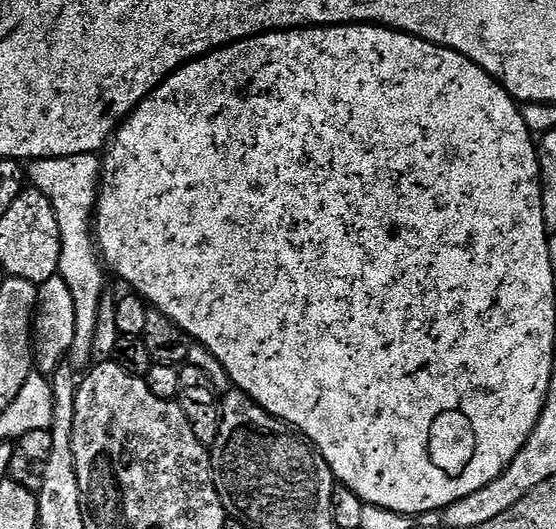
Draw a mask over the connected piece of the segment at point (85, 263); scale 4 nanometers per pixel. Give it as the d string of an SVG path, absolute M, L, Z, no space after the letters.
M92 152L64 155L58 159L34 160L26 168L27 181L31 187L44 194L49 207L54 211L59 228L61 254L58 274L68 284L74 299L74 306L76 306L74 342L72 342L66 362L78 374L85 373L92 364L99 305L101 298L106 294L106 288L104 288L106 270L97 251L92 231L92 219L97 209L101 175L101 157Z

